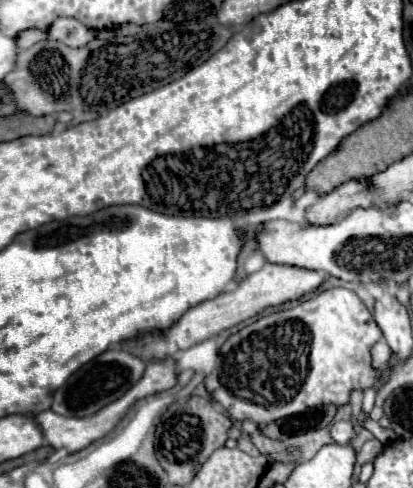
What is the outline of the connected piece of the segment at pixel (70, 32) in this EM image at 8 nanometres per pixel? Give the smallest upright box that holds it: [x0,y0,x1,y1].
[48,17,96,47]

